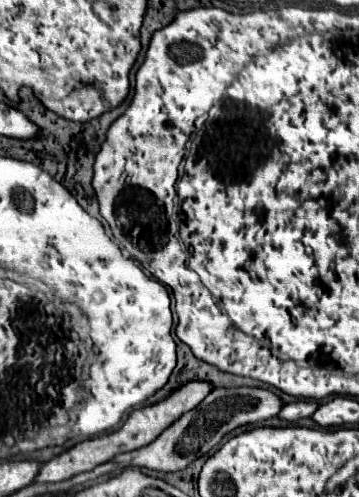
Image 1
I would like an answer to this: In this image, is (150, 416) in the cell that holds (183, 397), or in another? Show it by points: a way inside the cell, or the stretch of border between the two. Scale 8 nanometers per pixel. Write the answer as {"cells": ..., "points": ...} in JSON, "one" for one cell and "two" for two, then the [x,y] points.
{"cells":"one","points":[[151,412]]}

